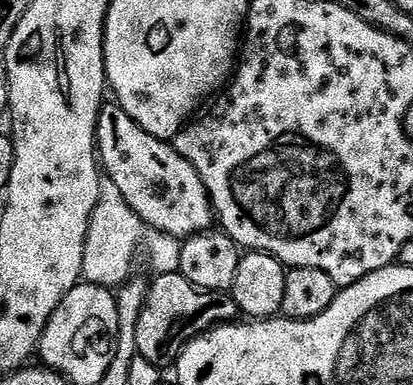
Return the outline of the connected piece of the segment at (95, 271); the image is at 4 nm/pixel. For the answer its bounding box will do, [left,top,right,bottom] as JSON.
[82,180,181,286]

